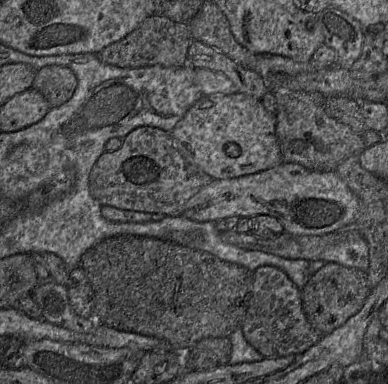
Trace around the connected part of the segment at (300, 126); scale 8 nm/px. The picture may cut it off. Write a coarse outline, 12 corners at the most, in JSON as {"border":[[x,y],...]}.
{"border":[[286,87],[275,97],[284,163],[336,171],[366,148],[327,114],[327,96]]}

